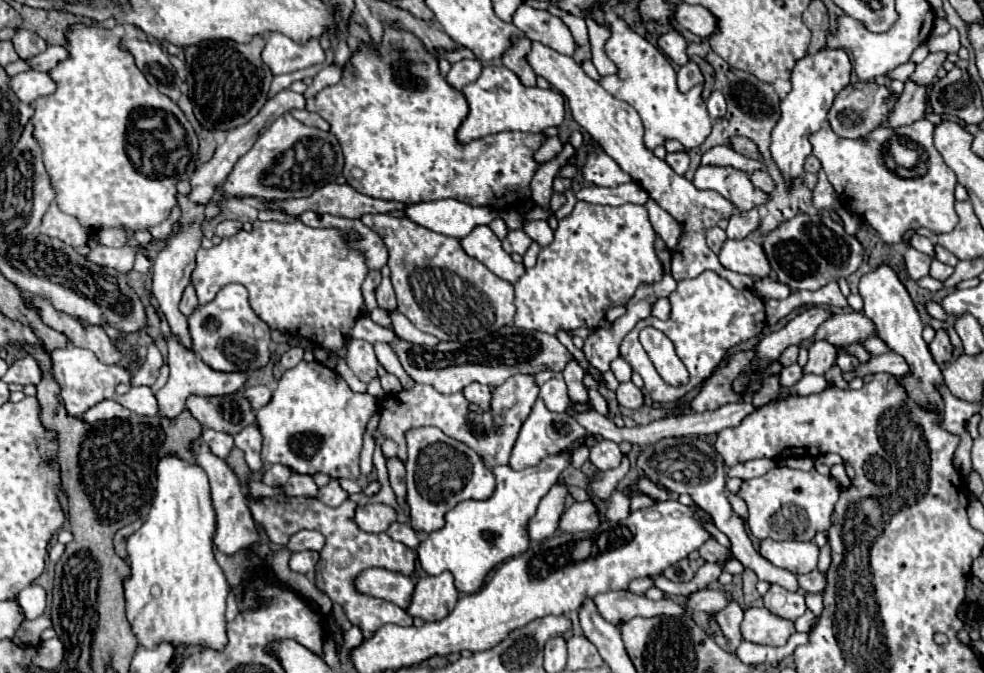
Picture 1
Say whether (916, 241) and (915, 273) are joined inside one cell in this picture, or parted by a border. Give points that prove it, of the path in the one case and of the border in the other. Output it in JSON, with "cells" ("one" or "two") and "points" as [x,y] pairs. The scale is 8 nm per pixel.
{"cells":"two","points":[[909,246],[912,246],[914,249],[917,249],[918,251],[921,251],[923,254],[929,255],[931,258],[933,258]]}

